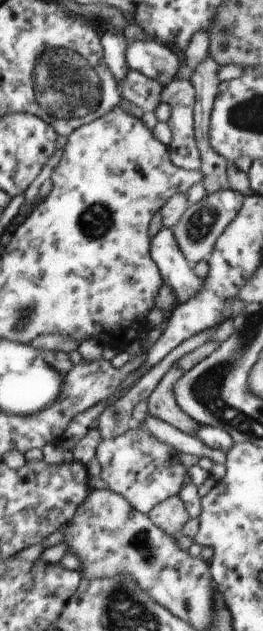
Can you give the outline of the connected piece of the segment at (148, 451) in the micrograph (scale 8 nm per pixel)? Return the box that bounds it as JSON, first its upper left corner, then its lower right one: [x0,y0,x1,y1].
[95,426,188,514]

